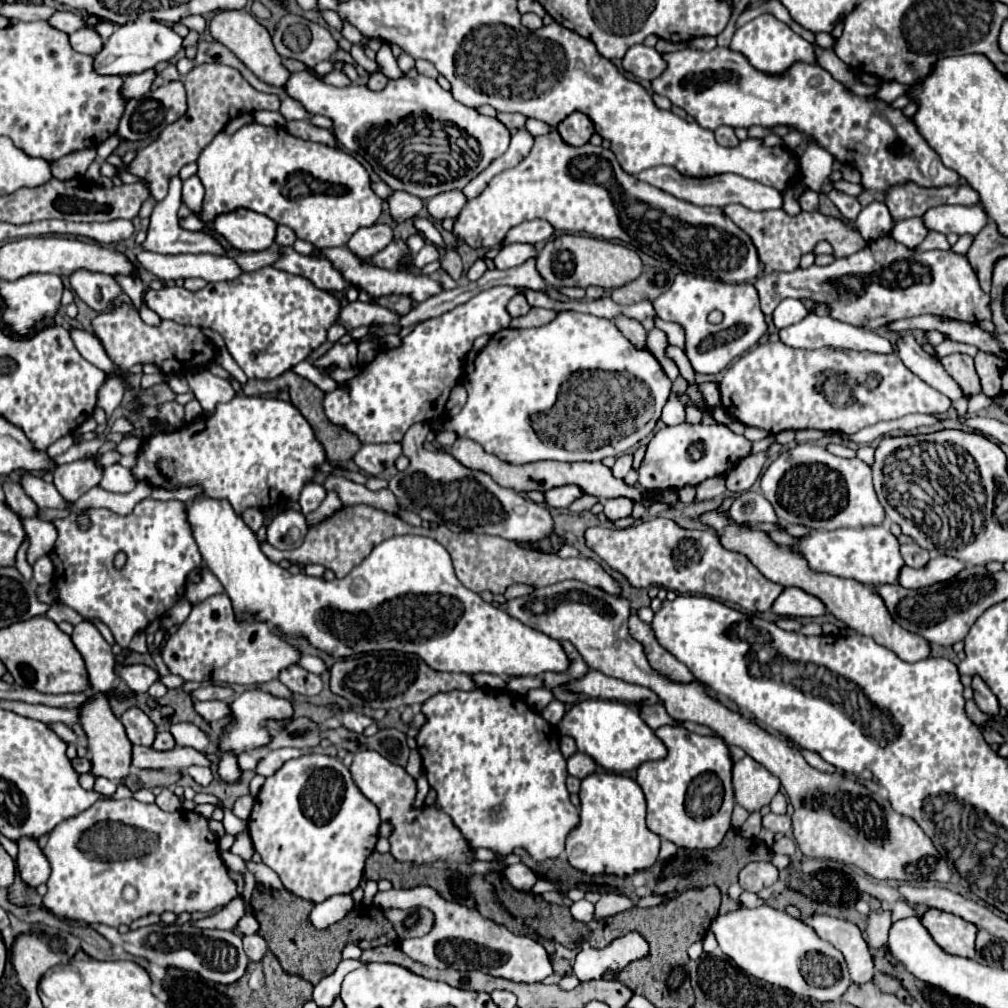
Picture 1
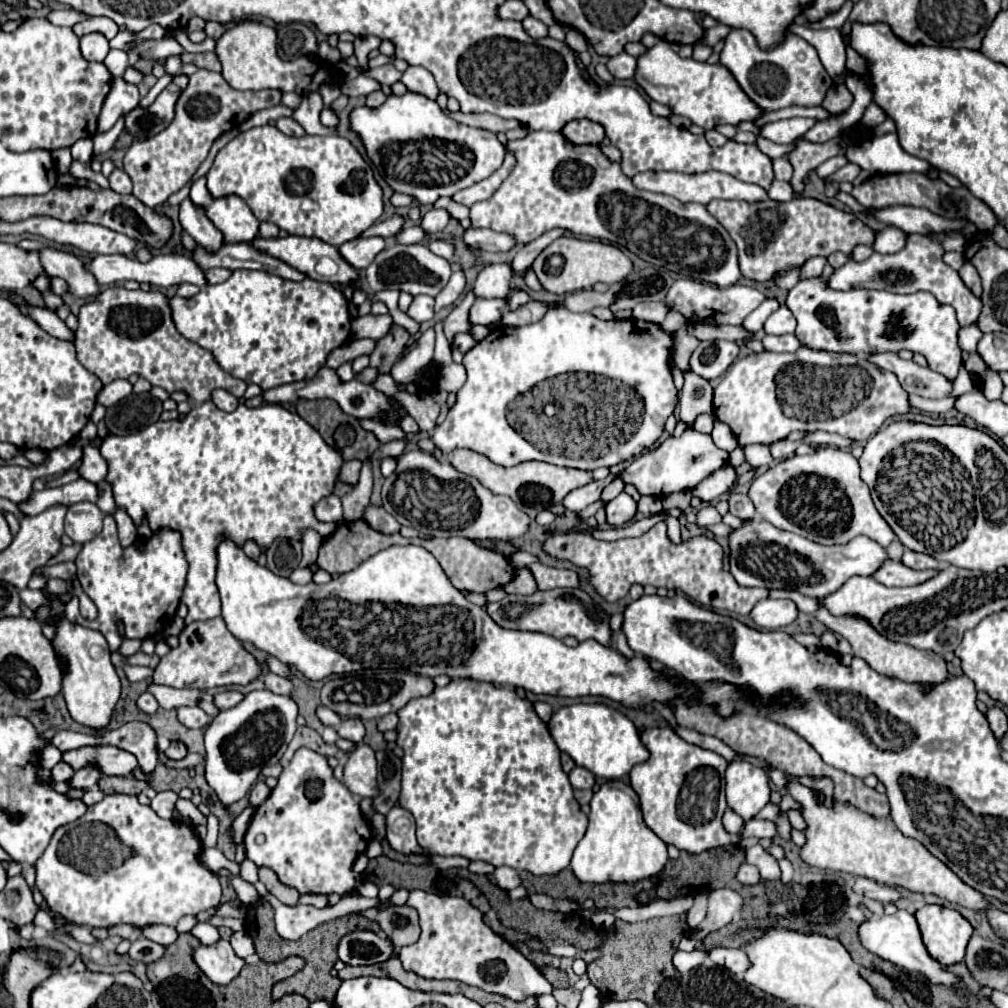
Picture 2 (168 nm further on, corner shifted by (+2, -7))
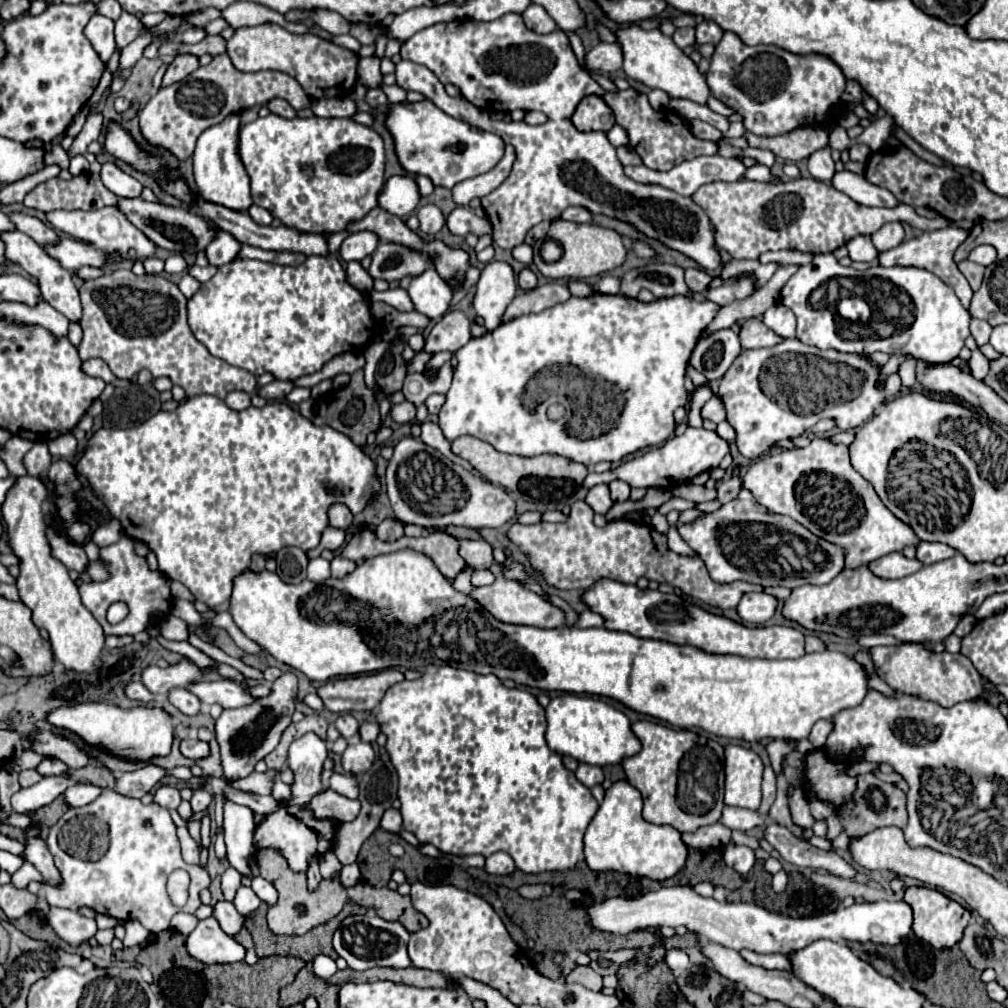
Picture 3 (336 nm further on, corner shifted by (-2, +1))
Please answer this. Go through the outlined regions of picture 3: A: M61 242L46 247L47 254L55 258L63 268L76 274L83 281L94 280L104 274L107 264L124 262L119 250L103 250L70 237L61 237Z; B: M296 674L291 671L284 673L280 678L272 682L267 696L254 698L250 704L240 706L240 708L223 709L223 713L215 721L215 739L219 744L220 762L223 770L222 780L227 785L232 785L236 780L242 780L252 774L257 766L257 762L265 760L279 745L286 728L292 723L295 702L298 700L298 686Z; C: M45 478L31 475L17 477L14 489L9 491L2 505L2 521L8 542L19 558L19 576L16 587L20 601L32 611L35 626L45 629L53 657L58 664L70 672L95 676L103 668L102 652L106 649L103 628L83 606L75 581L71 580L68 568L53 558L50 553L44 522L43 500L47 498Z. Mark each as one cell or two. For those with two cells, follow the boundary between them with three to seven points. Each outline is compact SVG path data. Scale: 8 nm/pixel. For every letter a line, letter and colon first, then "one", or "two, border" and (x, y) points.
A: two, border (103, 269), (101, 267), (83, 265), (74, 272)
B: one
C: one

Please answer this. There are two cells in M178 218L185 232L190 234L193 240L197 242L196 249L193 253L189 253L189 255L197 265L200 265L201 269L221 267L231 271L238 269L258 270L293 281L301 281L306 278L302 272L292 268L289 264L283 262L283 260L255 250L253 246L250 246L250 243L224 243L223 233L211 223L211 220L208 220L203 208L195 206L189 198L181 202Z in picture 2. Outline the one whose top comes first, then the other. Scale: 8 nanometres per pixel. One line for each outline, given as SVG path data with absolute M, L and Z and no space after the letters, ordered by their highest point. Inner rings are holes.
M189 198L181 202L178 218L185 232L210 253L216 253L224 246L223 233L208 220L203 208L195 206Z
M224 243L224 246L216 253L210 253L209 250L197 245L194 252L189 255L197 265L200 265L201 269L221 267L231 271L258 270L293 281L301 281L306 278L302 272L292 268L283 260L255 250L250 243Z

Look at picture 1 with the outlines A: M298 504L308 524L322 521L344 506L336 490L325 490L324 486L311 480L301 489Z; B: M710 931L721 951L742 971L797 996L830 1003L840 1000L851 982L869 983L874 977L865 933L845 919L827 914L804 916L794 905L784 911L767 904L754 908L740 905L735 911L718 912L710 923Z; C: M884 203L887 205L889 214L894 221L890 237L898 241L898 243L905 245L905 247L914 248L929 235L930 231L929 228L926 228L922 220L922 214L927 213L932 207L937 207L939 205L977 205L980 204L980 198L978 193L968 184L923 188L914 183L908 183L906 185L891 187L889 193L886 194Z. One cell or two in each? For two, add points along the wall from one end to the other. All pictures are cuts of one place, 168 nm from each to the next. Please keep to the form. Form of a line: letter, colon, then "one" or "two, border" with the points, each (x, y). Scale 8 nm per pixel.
A: two, border (326, 490), (324, 499), (311, 512), (305, 515)
B: two, border (783, 911), (803, 921), (820, 938), (827, 940), (840, 952), (847, 966), (851, 981)
C: two, border (921, 218), (919, 216), (910, 216), (894, 222)

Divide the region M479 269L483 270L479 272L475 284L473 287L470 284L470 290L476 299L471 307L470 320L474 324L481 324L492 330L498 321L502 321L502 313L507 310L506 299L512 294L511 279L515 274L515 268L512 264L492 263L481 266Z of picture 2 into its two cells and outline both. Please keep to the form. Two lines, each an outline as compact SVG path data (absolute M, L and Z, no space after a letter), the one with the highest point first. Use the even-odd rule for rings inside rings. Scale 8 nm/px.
M492 263L481 266L481 272L471 287L475 299L508 299L512 294L511 279L515 268L511 264Z
M476 299L470 311L470 320L474 324L481 324L493 329L498 321L502 321L502 313L507 310L506 299Z

